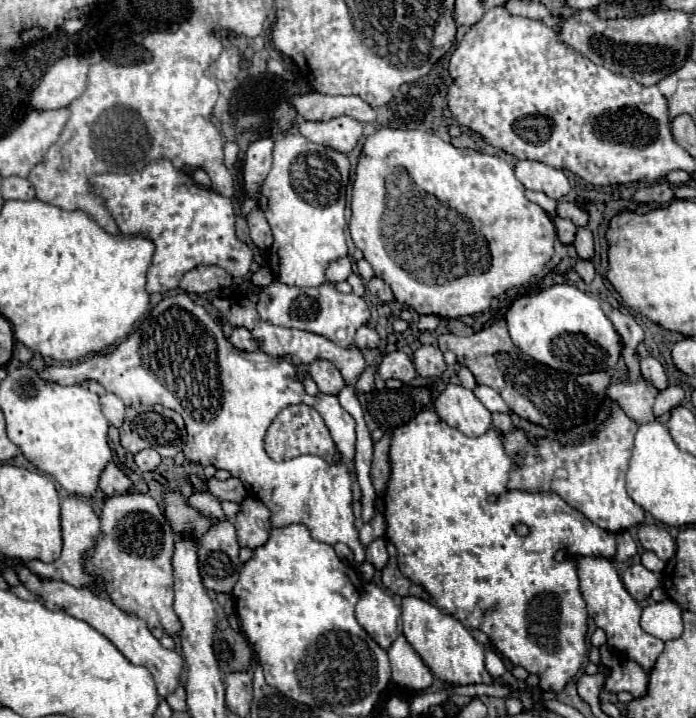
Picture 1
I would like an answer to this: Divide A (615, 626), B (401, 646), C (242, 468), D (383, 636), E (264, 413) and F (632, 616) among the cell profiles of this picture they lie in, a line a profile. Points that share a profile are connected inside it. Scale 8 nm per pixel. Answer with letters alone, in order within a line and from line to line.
A F
B
C E
D

